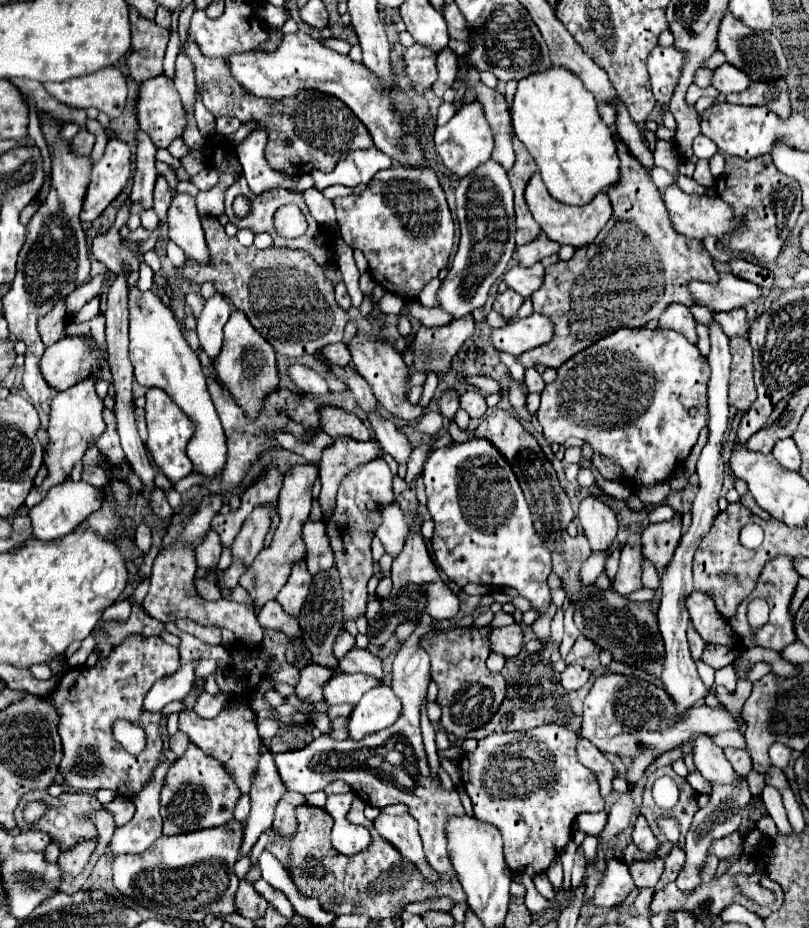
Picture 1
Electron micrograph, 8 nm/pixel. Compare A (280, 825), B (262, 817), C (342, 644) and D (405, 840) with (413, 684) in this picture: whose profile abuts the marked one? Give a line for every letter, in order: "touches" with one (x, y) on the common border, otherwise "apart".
A: touches (297, 792)
B: touches (279, 774)
C: apart
D: touches (422, 845)

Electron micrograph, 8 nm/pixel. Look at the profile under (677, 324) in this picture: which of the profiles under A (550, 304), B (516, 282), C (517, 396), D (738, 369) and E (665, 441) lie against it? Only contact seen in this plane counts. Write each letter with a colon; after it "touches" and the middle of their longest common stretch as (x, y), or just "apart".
A: touches (670, 304)
B: apart
C: apart
D: apart
E: touches (677, 332)

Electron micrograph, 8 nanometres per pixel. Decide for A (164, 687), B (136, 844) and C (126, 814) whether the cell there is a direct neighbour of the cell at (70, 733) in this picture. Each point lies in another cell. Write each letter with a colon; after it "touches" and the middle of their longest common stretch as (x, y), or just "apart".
A: touches (151, 687)
B: touches (151, 777)
C: touches (124, 797)

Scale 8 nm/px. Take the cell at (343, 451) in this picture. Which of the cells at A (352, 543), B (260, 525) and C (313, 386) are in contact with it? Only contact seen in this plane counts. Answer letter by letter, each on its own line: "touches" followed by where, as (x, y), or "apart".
A: touches (341, 481)
B: apart
C: apart

